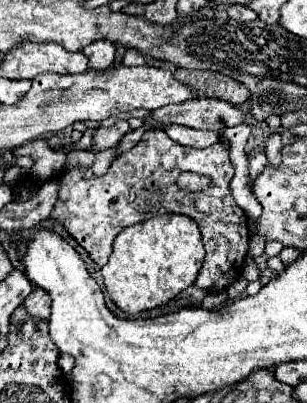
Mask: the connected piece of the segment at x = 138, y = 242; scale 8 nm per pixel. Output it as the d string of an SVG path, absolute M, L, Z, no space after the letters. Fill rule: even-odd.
M157 215L123 229L113 243L109 263L101 269L111 301L123 313L137 315L157 309L195 283L205 257L199 227L189 217Z

